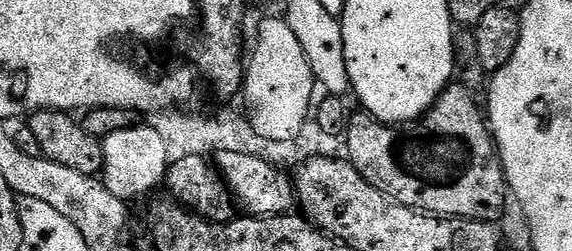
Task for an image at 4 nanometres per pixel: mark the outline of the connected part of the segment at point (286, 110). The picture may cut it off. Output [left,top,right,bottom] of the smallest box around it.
[243,17,314,141]

